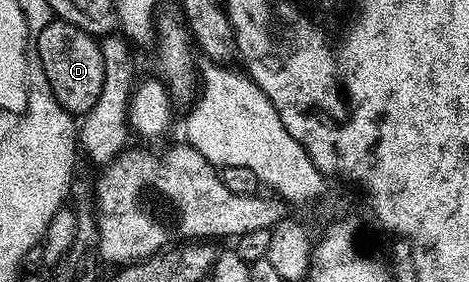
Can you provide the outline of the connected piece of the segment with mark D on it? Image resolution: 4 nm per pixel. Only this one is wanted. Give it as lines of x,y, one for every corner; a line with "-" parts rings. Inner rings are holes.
53,18
34,40
33,51
39,55
39,65
43,71
42,79
49,82
53,98
57,98
57,102
64,110
76,118
82,118
93,109
97,98
101,95
105,79
102,50
96,37
69,22

